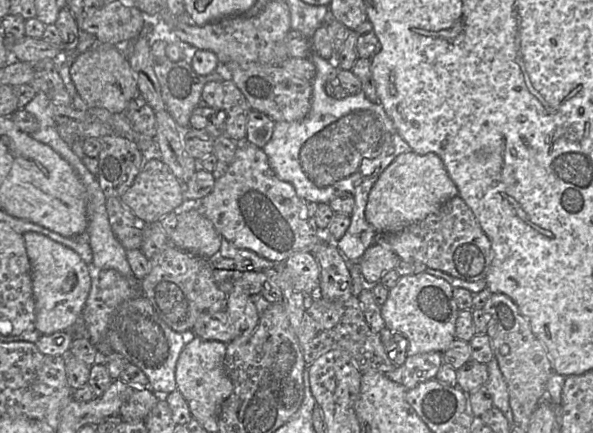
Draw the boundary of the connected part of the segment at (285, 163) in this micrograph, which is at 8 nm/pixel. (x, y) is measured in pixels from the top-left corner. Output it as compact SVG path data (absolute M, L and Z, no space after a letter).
M311 52L309 59L315 65L316 75L312 80L312 102L308 115L300 121L275 122L271 138L262 150L276 176L292 184L301 200L310 200L318 204L329 203L342 192L347 191L353 194L355 205L350 216L350 225L344 236L334 242L341 251L343 258L346 256L350 262L360 262L365 251L376 242L379 235L365 218L370 190L379 175L398 155L410 152L412 149L398 133L382 104L379 101L369 100L363 90L349 94L343 99L336 99L327 95L325 86L328 82L336 79L338 67L333 60L323 59L314 52Z

